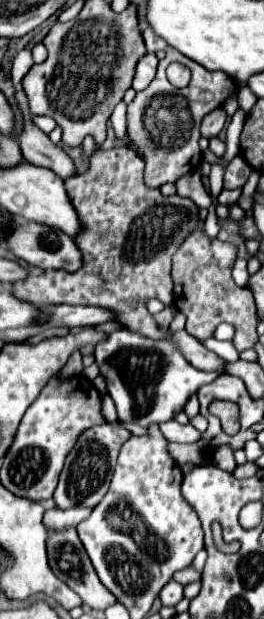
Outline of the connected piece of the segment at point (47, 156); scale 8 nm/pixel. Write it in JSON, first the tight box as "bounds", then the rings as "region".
{"bounds":[16,89,76,179],"region":[[[16,89],[16,103],[18,109],[22,113],[24,119],[24,127],[20,131],[20,149],[22,155],[32,163],[32,165],[40,165],[46,169],[52,169],[56,175],[60,175],[62,179],[68,179],[70,175],[76,173],[72,159],[66,155],[66,151],[60,145],[54,145],[46,133],[42,133],[30,115],[28,109],[28,101],[22,89]]]}

